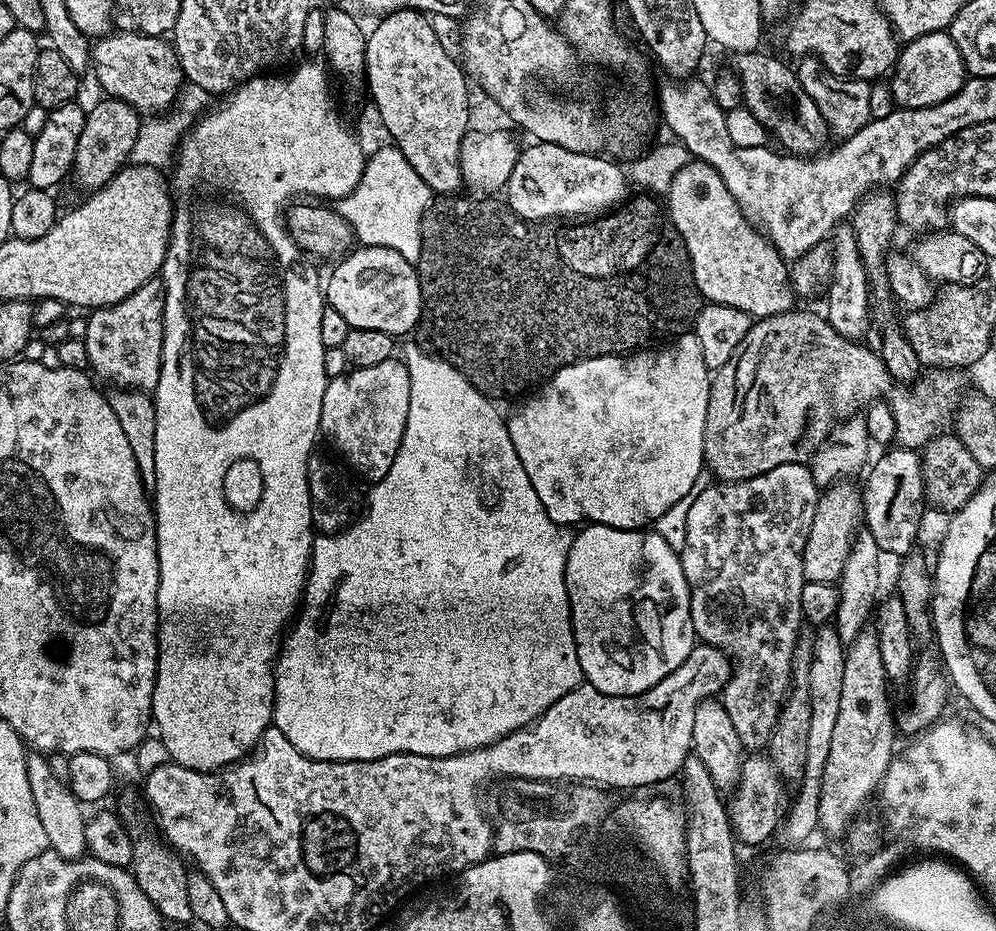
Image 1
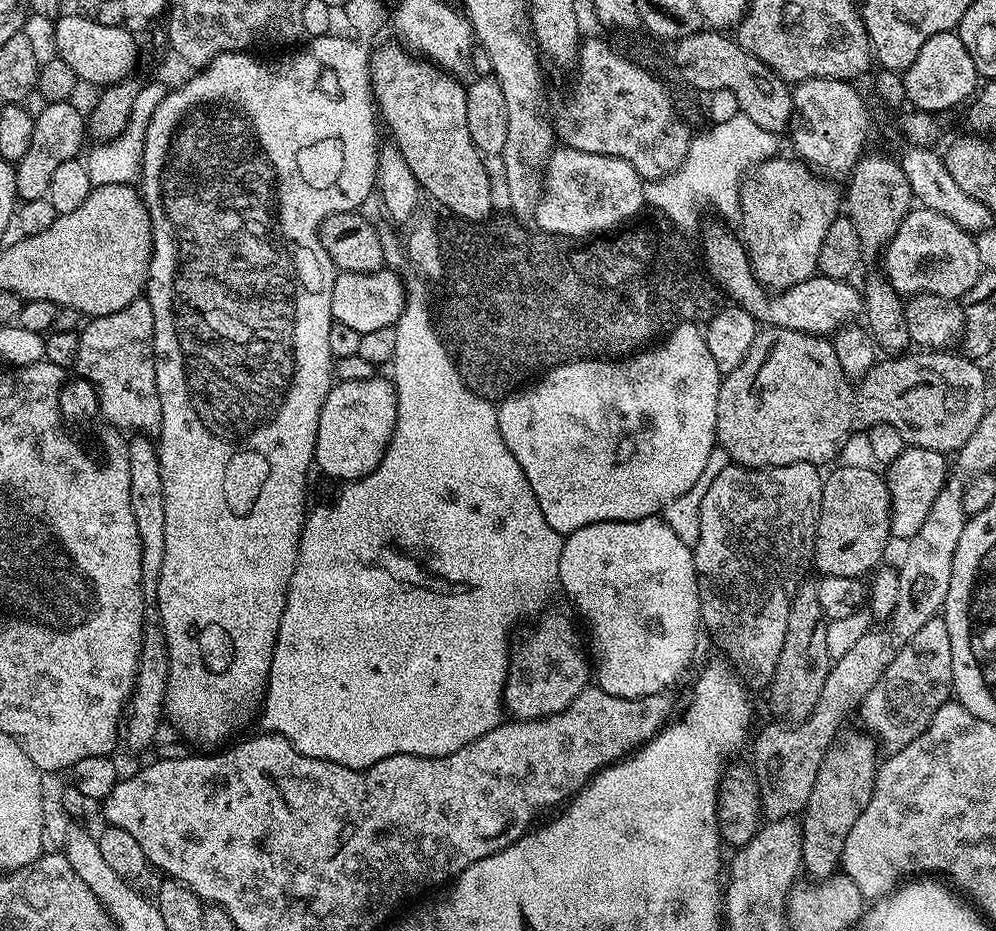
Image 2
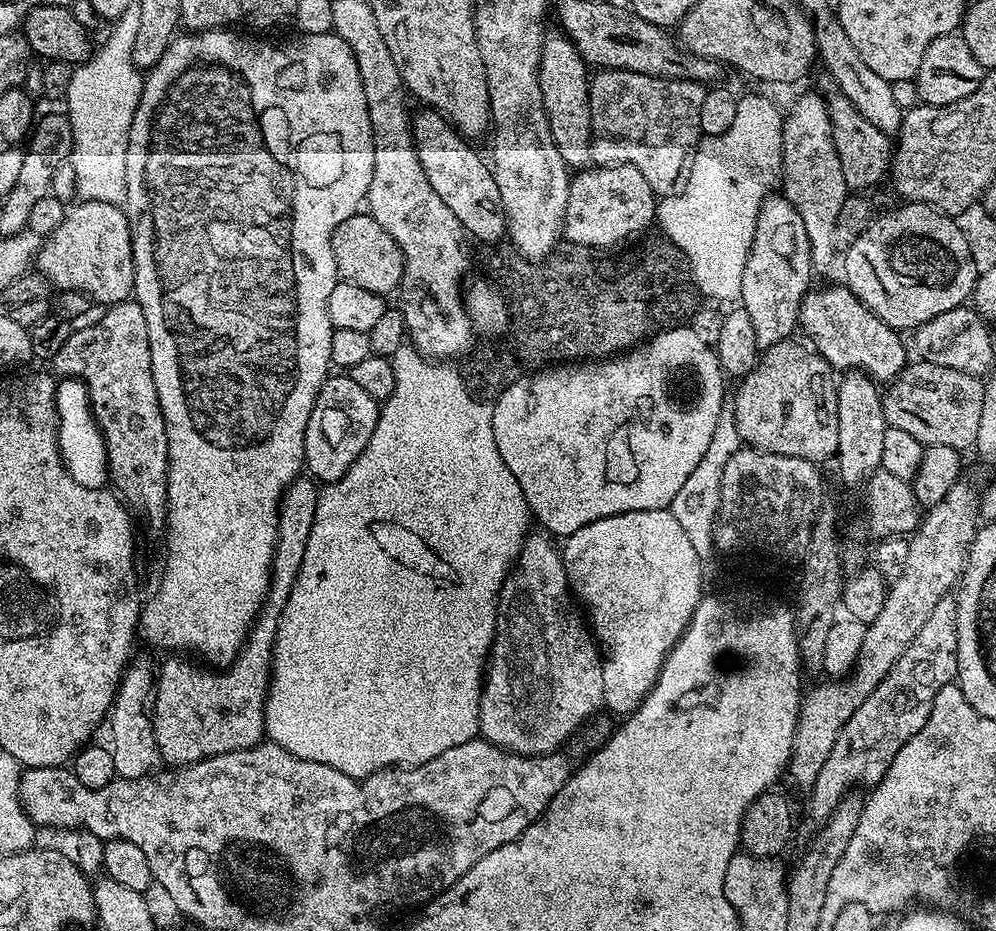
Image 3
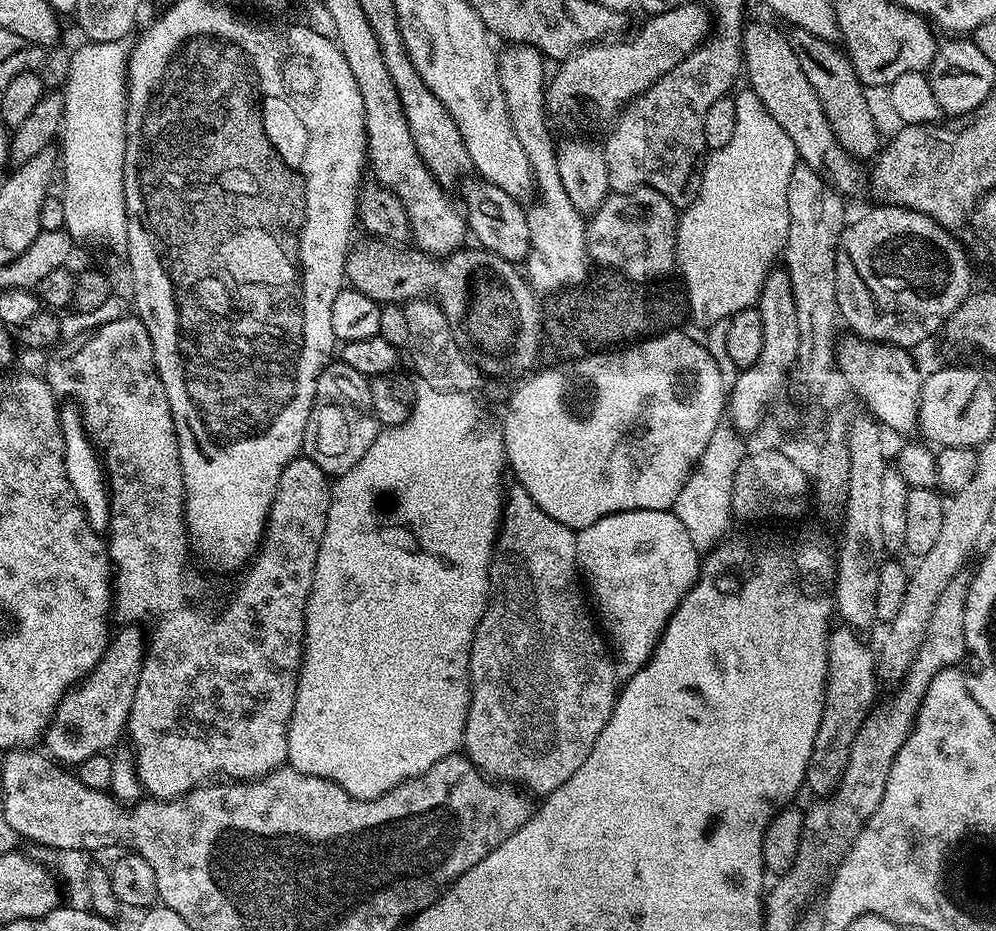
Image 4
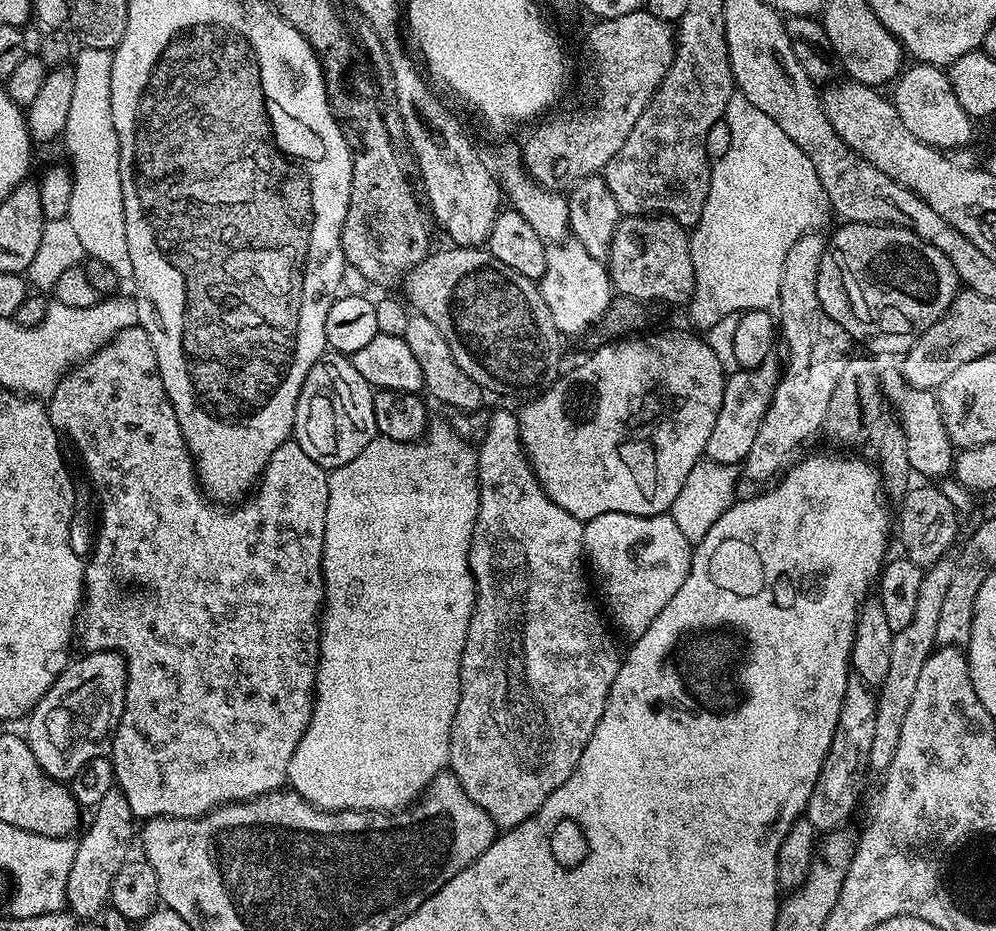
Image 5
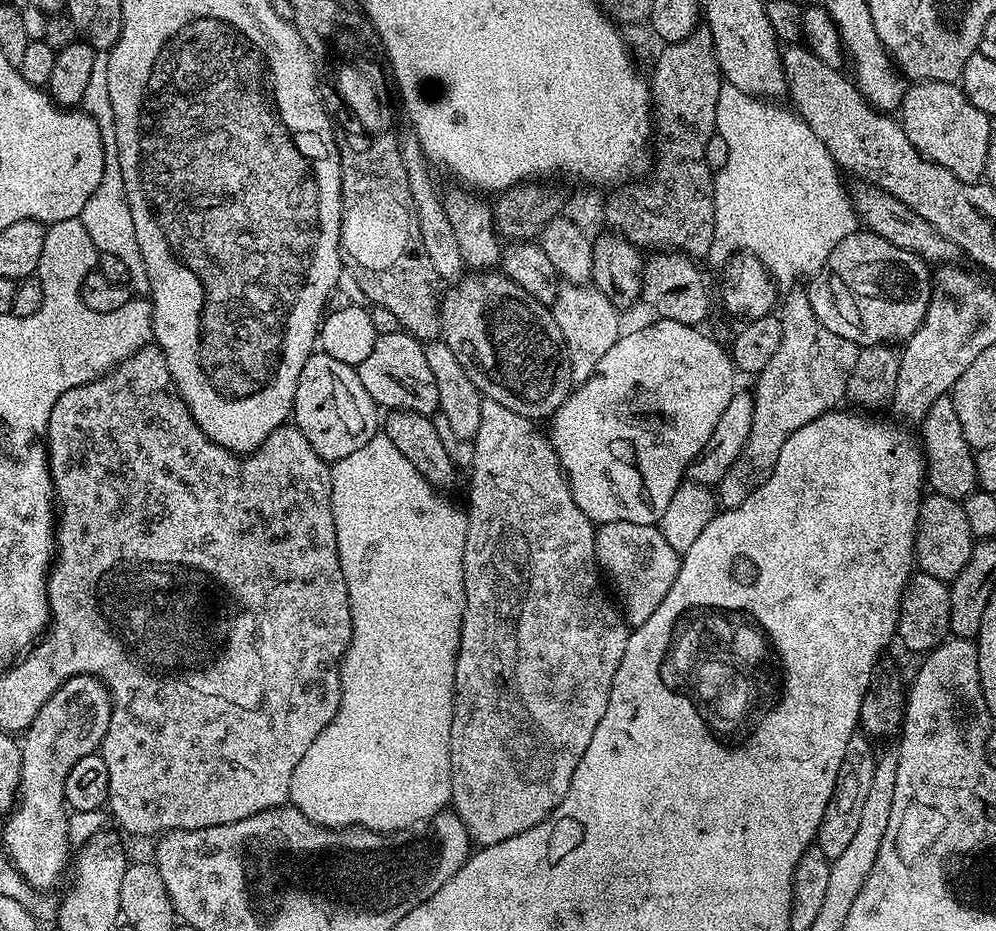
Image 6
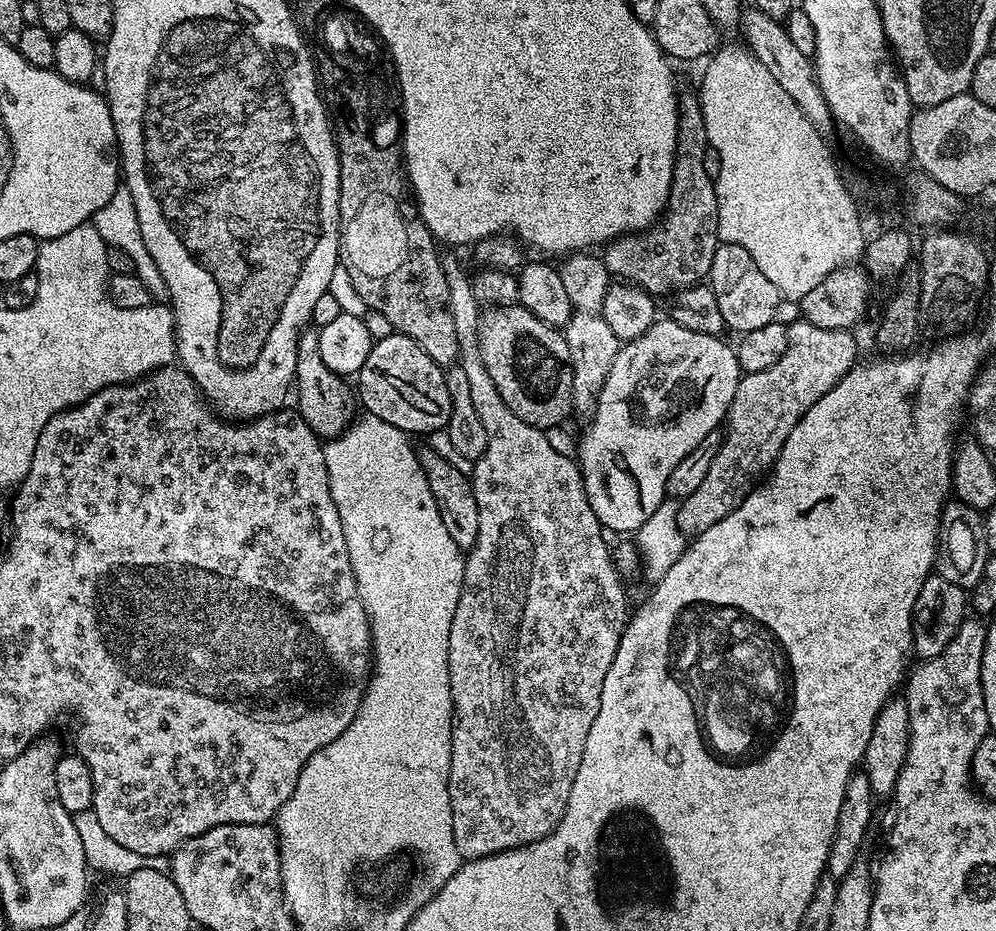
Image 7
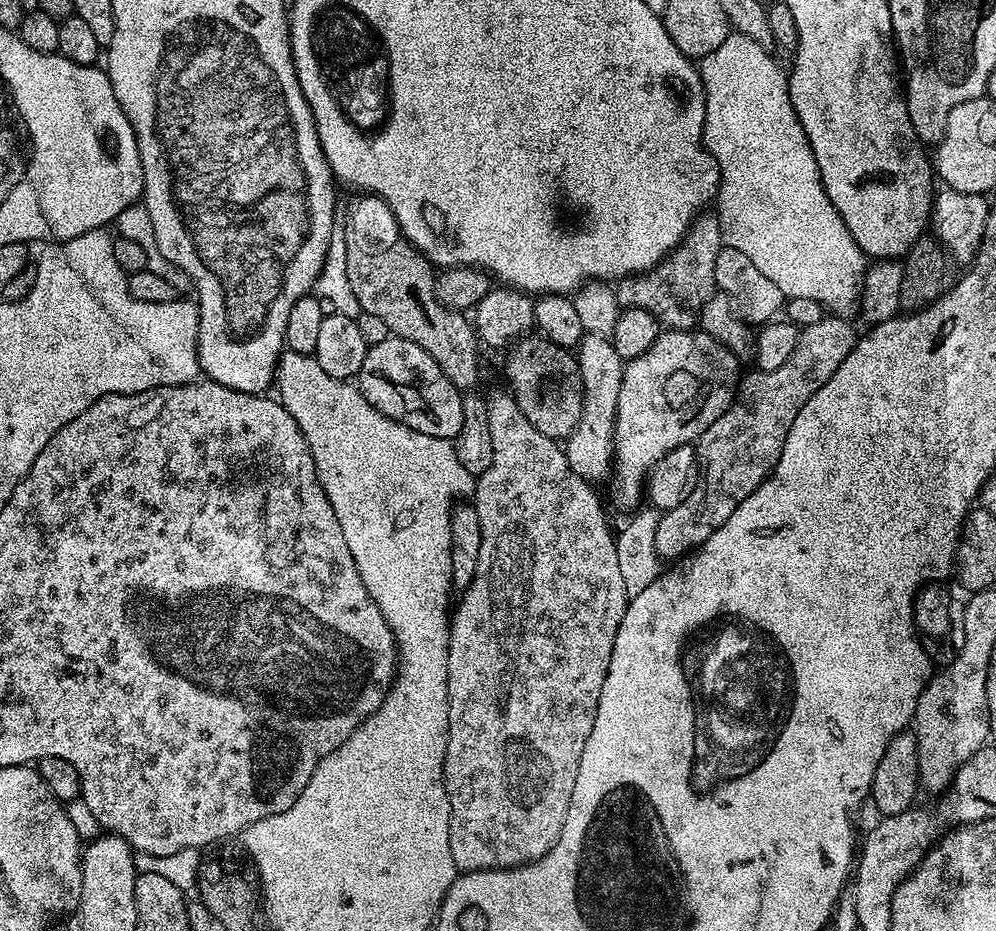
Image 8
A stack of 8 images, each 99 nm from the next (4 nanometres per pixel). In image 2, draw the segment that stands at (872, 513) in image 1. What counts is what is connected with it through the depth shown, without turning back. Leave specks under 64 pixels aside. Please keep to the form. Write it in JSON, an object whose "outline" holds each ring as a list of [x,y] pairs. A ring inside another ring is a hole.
{"outline":[[[905,447],[894,460],[887,465],[886,479],[888,493],[892,503],[892,536],[907,542],[922,530],[922,522],[926,522],[926,514],[934,506],[934,498],[944,489],[945,480],[950,476],[950,464],[945,453],[925,448]]]}

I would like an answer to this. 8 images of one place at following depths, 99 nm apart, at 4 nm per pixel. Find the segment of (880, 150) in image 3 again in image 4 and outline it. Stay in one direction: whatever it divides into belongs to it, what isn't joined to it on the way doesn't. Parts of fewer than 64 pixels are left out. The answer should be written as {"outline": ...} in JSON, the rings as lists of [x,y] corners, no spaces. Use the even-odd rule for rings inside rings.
{"outline":[[[795,26],[787,29],[786,35],[790,42],[790,50],[794,50],[794,58],[798,58],[798,66],[802,66],[802,74],[806,74],[806,82],[814,88],[814,94],[818,94],[818,102],[822,104],[822,110],[838,138],[838,142],[844,149],[855,156],[857,161],[871,161],[879,153],[882,147],[880,132],[876,129],[876,116],[872,113],[872,108],[868,105],[868,100],[864,97],[866,93],[865,85],[861,84],[854,66],[850,62],[848,53],[844,51],[839,43],[818,38],[810,34],[810,30],[802,30]]]}

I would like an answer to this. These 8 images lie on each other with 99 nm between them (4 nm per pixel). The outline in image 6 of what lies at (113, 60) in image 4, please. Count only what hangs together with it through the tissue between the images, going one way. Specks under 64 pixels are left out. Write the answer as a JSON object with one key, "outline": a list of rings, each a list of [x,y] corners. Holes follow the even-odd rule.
{"outline":[[[98,54],[94,58],[94,68],[90,73],[90,82],[86,85],[82,108],[94,118],[94,122],[100,128],[100,137],[104,143],[104,169],[102,170],[102,182],[98,182],[98,190],[94,190],[94,194],[90,194],[78,219],[82,222],[82,226],[86,226],[86,234],[90,234],[90,242],[94,242],[97,253],[114,254],[123,261],[129,274],[127,283],[130,285],[131,291],[137,297],[147,297],[150,293],[150,278],[146,274],[146,266],[142,262],[142,250],[138,250],[138,238],[134,238],[134,218],[130,214],[128,195],[122,182],[122,166],[118,158],[114,128],[114,106],[110,106],[107,55]]]}

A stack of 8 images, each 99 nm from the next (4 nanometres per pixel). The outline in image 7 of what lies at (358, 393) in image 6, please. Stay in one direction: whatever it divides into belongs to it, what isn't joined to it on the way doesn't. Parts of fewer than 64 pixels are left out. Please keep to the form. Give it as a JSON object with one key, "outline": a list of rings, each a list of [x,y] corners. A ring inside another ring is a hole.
{"outline":[[[312,326],[305,327],[300,333],[298,350],[296,351],[296,378],[294,381],[294,396],[296,392],[296,410],[308,425],[321,438],[335,438],[349,427],[355,419],[355,408],[358,400],[348,389],[349,381],[340,376],[326,362],[322,362],[322,354],[318,350],[319,331]]]}

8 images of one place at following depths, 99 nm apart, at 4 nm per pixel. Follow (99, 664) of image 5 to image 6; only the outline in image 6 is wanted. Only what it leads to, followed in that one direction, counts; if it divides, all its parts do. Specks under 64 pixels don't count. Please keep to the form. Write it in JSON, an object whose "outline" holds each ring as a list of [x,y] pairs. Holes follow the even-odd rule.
{"outline":[[[89,674],[72,676],[56,688],[20,740],[20,776],[15,804],[5,817],[3,851],[29,885],[46,892],[70,862],[65,780],[75,762],[99,751],[112,713],[108,688]]]}

